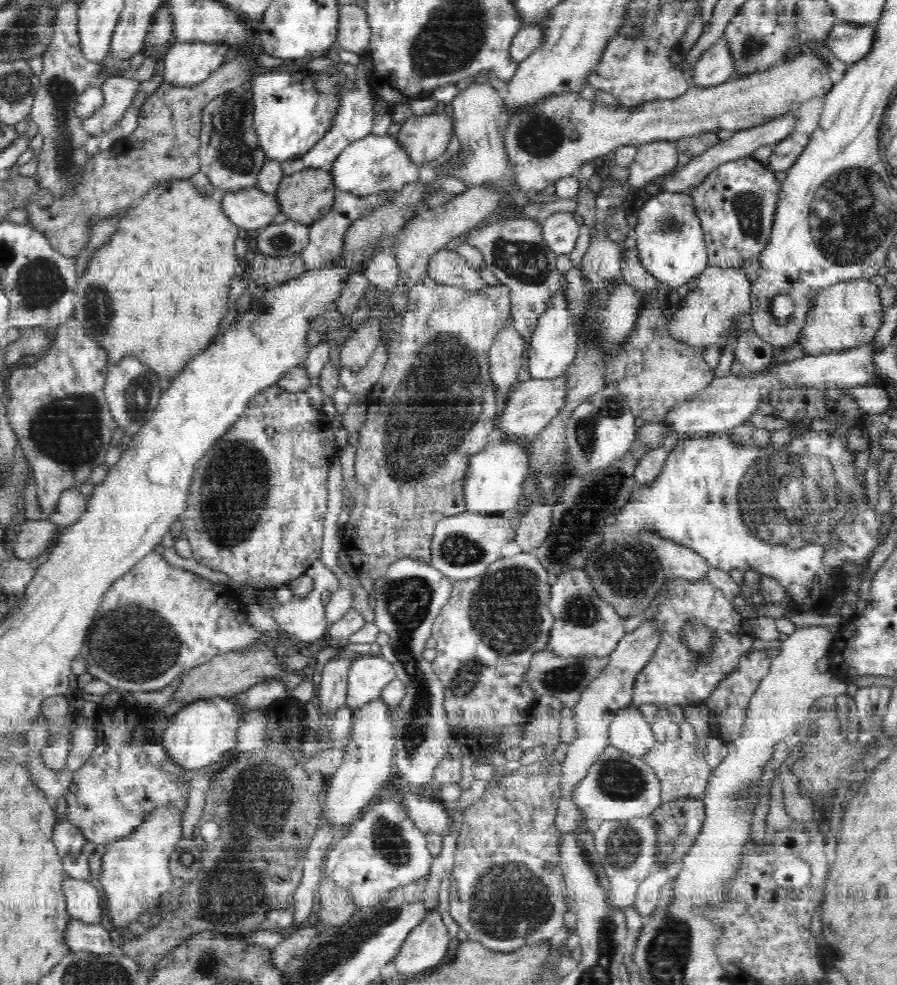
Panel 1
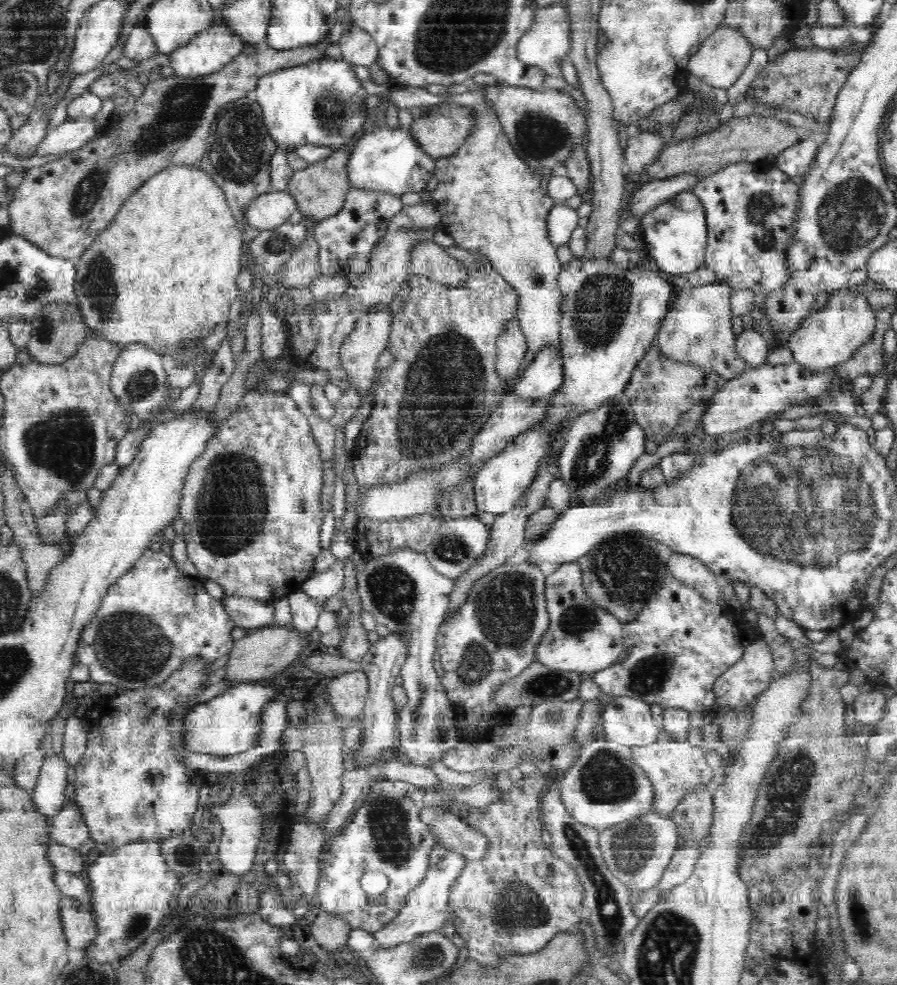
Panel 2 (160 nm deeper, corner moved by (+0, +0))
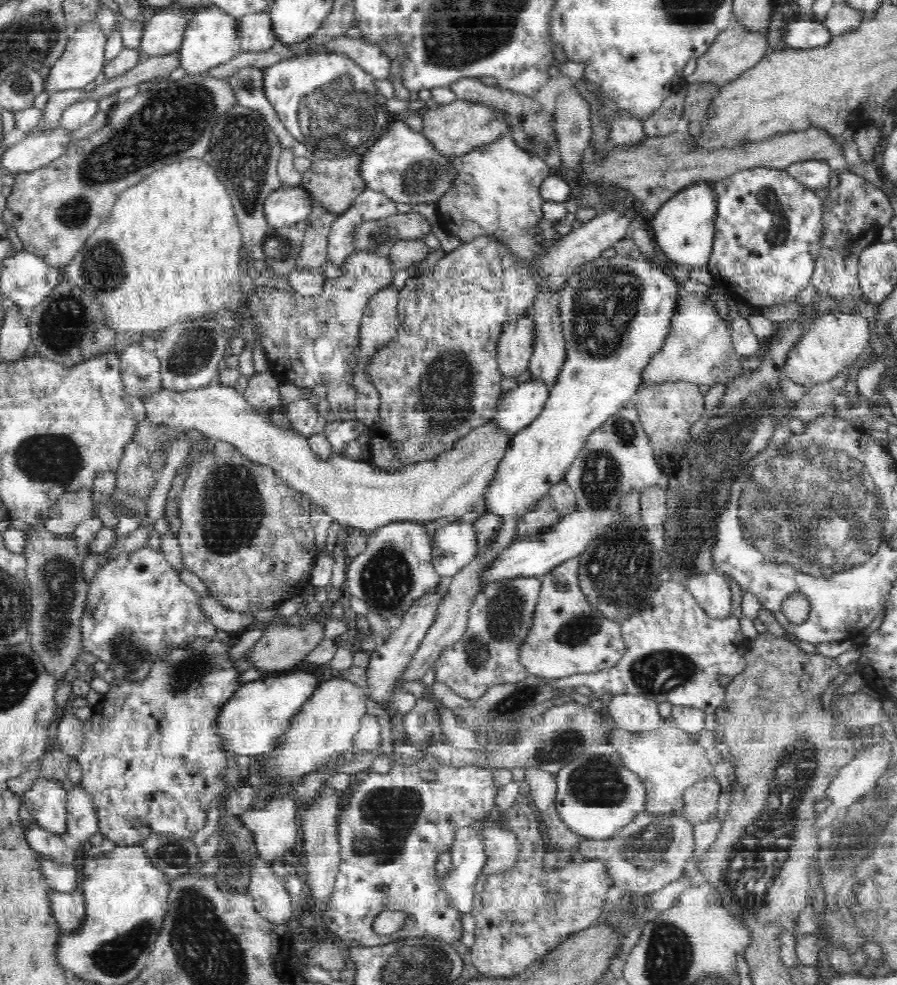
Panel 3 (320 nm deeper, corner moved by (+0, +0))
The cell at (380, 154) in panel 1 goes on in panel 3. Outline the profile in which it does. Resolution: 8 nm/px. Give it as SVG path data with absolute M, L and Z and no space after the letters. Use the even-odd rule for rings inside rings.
M397 121L369 146L367 152L361 157L359 170L366 187L384 193L394 202L404 202L410 205L435 204L436 206L441 194L451 187L451 181L455 175L451 160L452 158L438 153L422 133L414 132L406 123Z

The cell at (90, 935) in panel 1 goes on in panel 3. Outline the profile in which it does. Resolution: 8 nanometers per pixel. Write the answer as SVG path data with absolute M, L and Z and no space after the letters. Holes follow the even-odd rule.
M50 892L51 915L55 917L62 933L76 930L85 915L85 898L80 892Z

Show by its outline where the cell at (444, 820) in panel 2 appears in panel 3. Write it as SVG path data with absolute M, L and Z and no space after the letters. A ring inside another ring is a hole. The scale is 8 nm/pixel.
M492 825L478 832L485 856L484 874L496 874L510 870L518 855L517 838L508 829Z

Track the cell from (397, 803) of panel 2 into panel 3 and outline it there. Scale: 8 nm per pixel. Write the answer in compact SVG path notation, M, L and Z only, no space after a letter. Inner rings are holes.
M427 755L421 761L413 765L398 765L392 764L391 769L386 773L377 773L373 770L365 771L363 774L359 774L356 778L354 787L352 787L344 796L343 806L340 814L340 822L338 824L338 841L340 846L340 864L337 872L337 878L335 881L335 888L329 896L327 902L328 908L322 909L322 917L328 928L340 938L343 943L358 947L376 947L384 944L396 943L408 939L409 937L426 937L430 939L439 939L444 943L454 943L462 939L462 913L456 912L456 909L450 908L450 897L445 896L440 887L438 873L436 871L436 862L440 855L450 853L452 844L455 840L455 833L470 824L474 825L474 822L484 818L490 812L496 810L496 792L499 788L494 784L492 779L492 771L488 768L476 767L472 765L463 766L460 768L447 767L440 765L436 759ZM420 772L434 773L435 779L426 781L420 777ZM382 910L400 910L400 912L406 912L407 920L406 924L396 932L390 935L378 935L372 929L374 924L374 918L382 912Z

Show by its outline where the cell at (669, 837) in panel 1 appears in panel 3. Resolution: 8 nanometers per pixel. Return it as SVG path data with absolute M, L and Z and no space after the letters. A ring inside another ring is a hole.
M714 775L699 780L684 792L683 800L685 804L681 815L693 826L707 822L717 815L718 796L721 792L718 779Z

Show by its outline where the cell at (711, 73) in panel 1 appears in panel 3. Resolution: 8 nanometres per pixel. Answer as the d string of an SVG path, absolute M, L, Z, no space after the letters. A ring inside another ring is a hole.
M731 24L697 59L695 71L687 76L686 82L688 84L711 82L720 87L724 83L733 81L750 68L754 68L768 54L768 46L766 36L762 36L758 31L748 30L742 25Z

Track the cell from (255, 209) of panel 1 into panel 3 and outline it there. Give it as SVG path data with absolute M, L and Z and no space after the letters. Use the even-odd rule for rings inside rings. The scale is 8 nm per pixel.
M282 185L268 195L262 206L268 226L280 228L306 223L314 204L301 185Z

